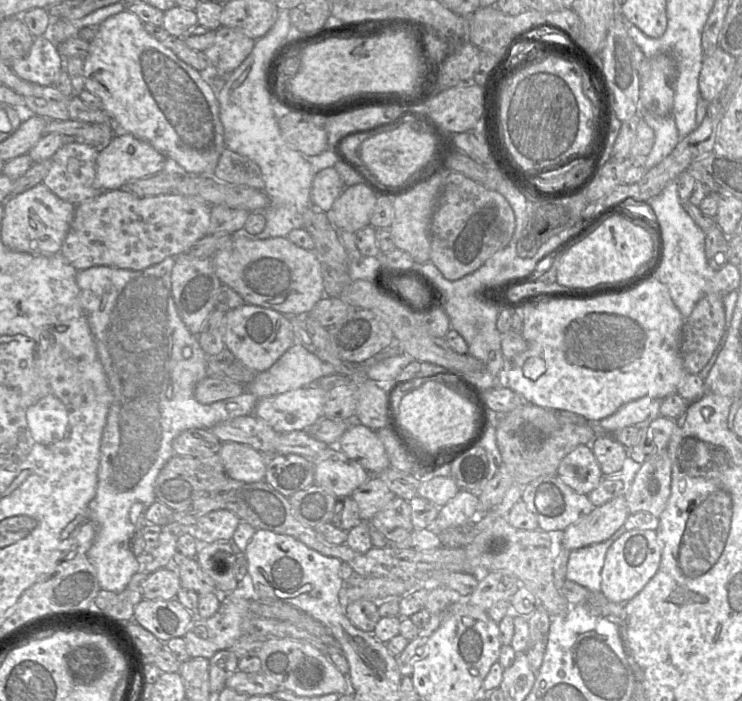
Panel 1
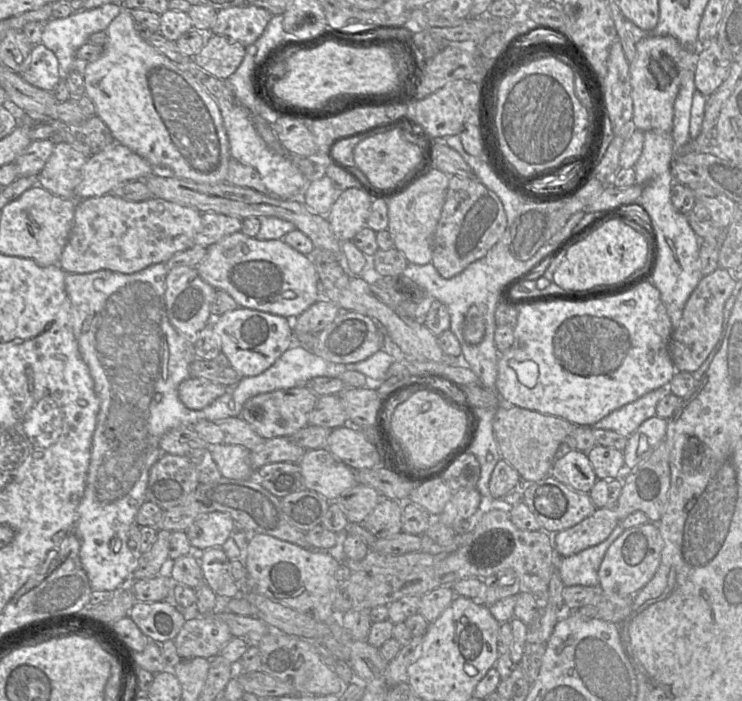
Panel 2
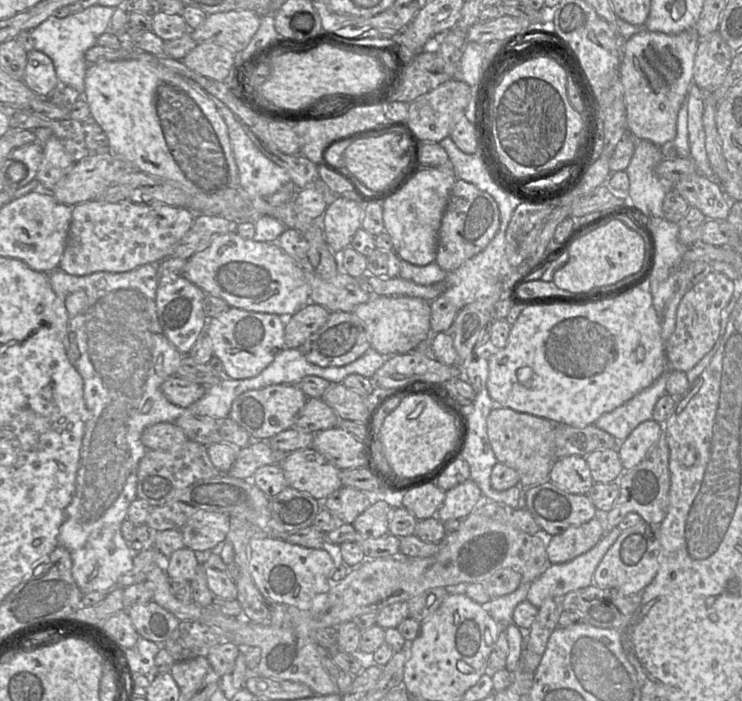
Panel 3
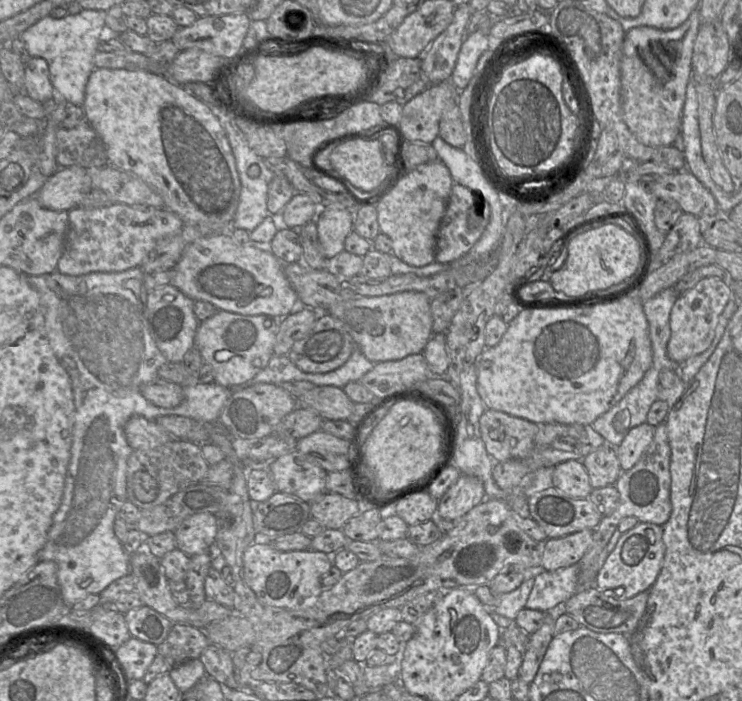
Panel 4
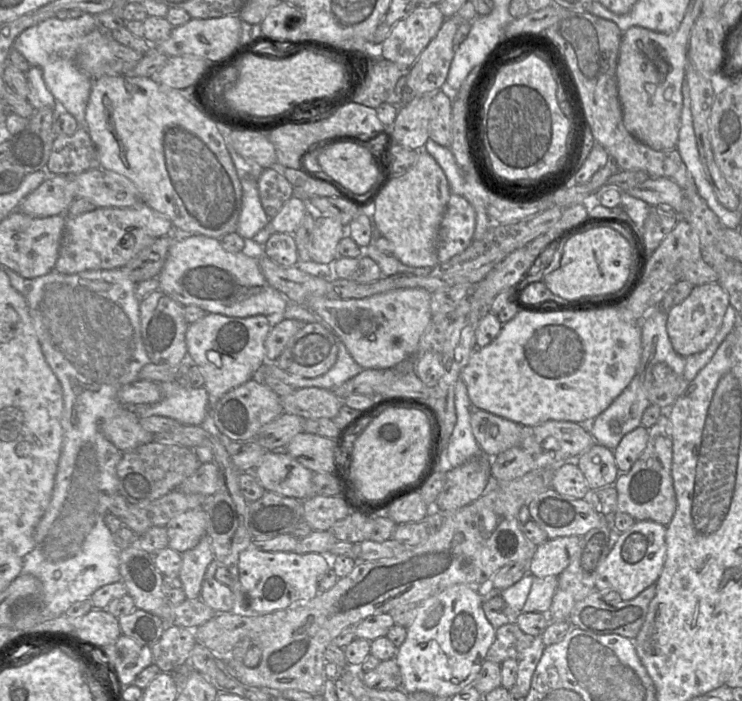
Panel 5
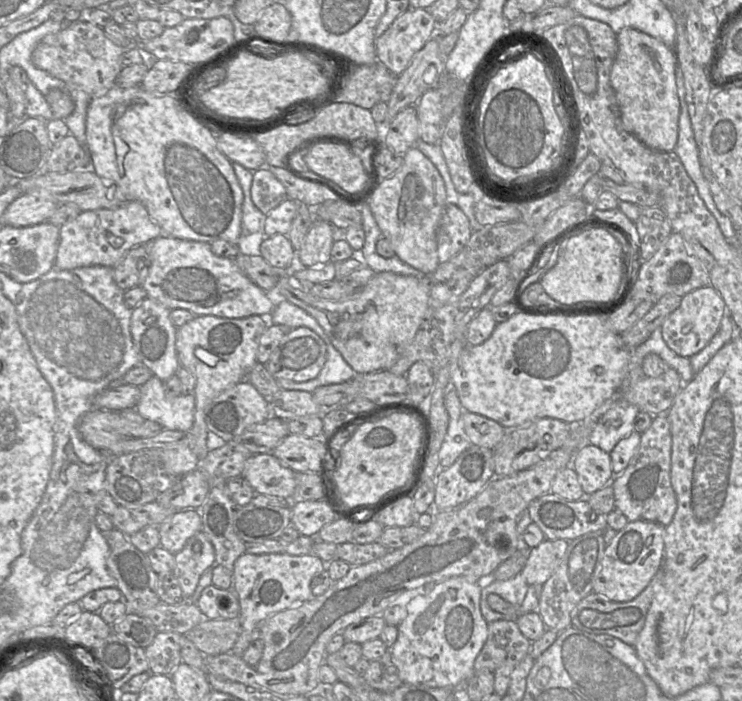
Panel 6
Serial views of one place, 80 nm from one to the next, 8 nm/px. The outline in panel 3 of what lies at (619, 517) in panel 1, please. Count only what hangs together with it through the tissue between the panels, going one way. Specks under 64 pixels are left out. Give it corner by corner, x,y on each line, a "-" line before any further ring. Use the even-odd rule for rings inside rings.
599,514
577,527
546,538
546,552
550,564
568,562
589,551
605,535

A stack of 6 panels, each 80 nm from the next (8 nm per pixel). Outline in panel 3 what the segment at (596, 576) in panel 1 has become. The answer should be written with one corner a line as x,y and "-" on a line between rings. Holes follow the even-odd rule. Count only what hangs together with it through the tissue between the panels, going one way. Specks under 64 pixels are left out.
616,526
609,533
605,533
589,551
568,562
550,564
531,583
526,599
539,608
548,597
562,599
571,591
592,585
596,568
621,533
622,531

